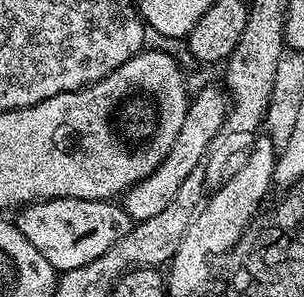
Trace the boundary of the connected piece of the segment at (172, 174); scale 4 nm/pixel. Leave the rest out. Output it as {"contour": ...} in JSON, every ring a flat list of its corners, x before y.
{"contour":[[206,86,195,98,193,95,189,99,184,124,180,128,172,148,166,153,166,159,147,178,142,178,136,185,130,186,124,191,124,205,128,216,134,222,143,222,148,220,148,216,157,216,172,201,172,196,176,196,176,192,180,188,180,184,184,184,188,172,192,172,192,168,196,168,196,164,205,159,206,150,216,136,220,124,224,124,228,109,227,95,219,87,218,90,214,86]]}

